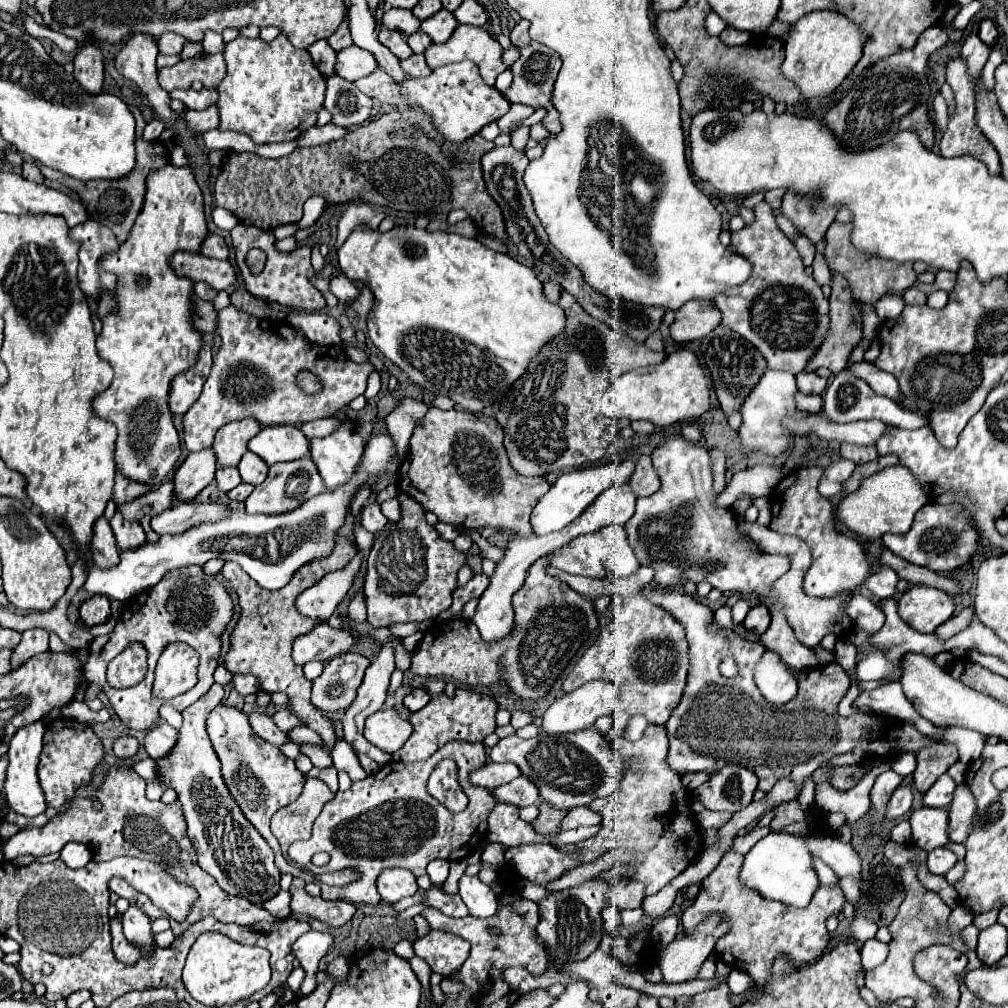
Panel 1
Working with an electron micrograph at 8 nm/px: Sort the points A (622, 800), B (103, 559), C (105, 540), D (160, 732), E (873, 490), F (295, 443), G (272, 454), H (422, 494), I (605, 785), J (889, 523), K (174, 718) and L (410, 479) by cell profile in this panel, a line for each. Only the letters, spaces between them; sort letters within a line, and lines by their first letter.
A
B C
D
E J
F G
H L
I
K

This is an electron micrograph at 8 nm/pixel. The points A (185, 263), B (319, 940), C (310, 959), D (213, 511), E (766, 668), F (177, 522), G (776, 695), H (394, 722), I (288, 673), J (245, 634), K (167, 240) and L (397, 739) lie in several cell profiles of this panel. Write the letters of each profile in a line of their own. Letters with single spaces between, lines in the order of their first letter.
A
B C
D F
E G
H L
I J
K

